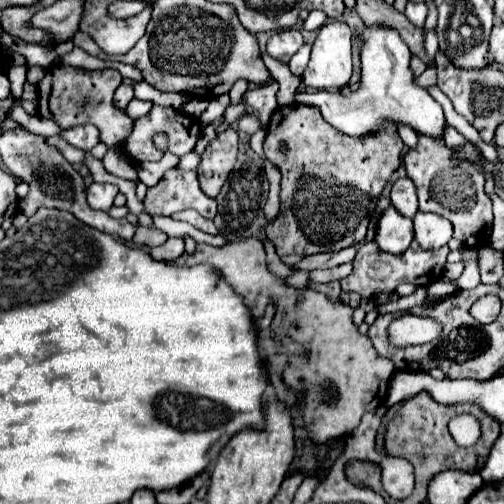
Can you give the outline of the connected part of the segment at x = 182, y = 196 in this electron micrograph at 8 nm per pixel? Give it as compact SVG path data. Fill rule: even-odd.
M179 168L167 170L161 182L147 190L143 204L149 214L161 216L171 216L187 208L197 210L207 220L213 220L217 214L217 202L207 194L203 194L195 170L189 172L183 172Z

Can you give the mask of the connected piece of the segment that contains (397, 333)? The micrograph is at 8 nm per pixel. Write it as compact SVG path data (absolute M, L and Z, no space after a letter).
M403 314L395 318L387 328L389 342L401 348L413 344L427 344L435 340L439 332L441 332L439 322L423 316L413 316L413 314Z

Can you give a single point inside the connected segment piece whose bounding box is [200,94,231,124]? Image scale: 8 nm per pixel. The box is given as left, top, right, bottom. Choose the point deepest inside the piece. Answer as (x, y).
(216, 108)

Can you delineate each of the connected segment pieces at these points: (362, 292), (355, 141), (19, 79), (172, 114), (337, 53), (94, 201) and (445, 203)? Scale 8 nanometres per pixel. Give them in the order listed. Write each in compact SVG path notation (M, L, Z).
M415 240L411 242L411 246L405 250L405 254L401 256L391 256L379 250L379 246L375 242L365 242L353 262L353 272L341 280L341 288L345 292L357 292L361 298L373 298L377 294L383 292L395 292L395 288L401 282L413 282L419 286L427 286L433 280L439 280L443 274L443 266L445 266L445 258L449 254L449 248L443 246L439 250L423 250Z
M305 104L279 106L273 120L267 126L267 138L263 144L265 158L277 166L281 172L281 212L271 226L267 226L267 238L273 242L279 256L299 254L311 256L319 252L331 252L349 248L365 240L369 226L369 216L377 206L377 200L387 186L393 172L401 166L401 152L405 144L401 142L397 128L391 124L383 128L377 136L351 138L335 130L321 116L319 108Z
M7 66L5 74L9 76L9 82L11 82L11 90L13 90L13 96L19 100L23 92L23 86L26 82L27 68L23 66Z
M153 106L153 110L139 118L133 126L133 132L125 138L123 142L123 152L131 162L137 162L137 156L145 156L149 152L163 152L153 144L153 136L165 134L167 136L167 152L191 152L197 138L201 136L199 122L193 116L187 116L185 112L179 112L175 108L163 108L163 106Z
M329 22L317 34L303 84L315 90L343 88L351 78L351 28L343 22Z
M91 184L87 188L87 202L93 210L101 210L101 212L109 212L109 208L113 206L113 200L117 196L119 188L113 184Z
M419 136L419 144L415 150L409 150L403 158L407 176L413 180L419 196L419 210L433 212L447 218L453 224L453 238L461 240L467 248L481 248L489 244L493 212L491 200L485 194L485 180L477 172L477 168L469 168L469 164L461 160L449 160L449 148L437 144L437 140L429 140L427 136Z

